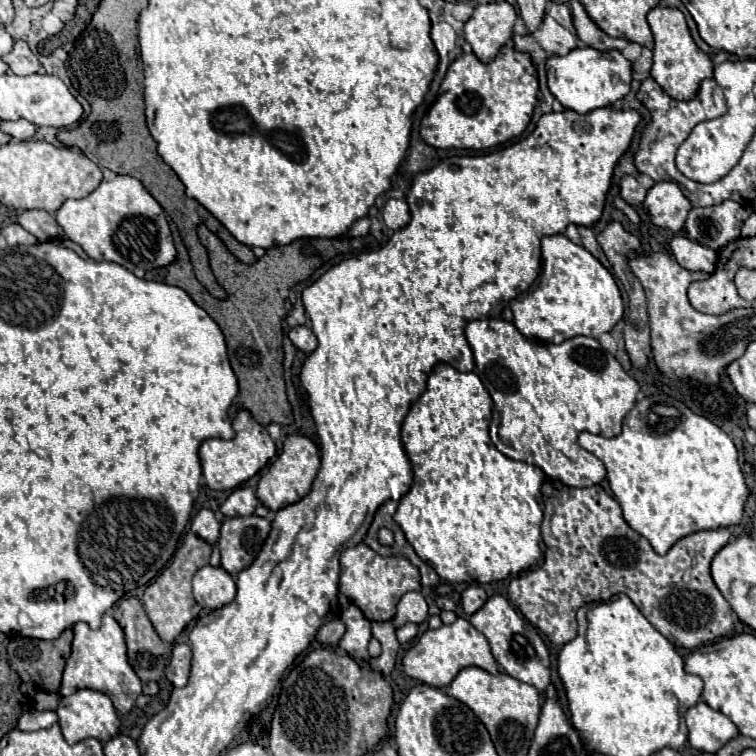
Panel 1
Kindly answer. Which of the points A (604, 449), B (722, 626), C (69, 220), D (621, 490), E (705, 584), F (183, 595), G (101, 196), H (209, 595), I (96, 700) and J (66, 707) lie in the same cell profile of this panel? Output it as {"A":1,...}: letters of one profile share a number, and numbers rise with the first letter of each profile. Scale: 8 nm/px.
{"A":1,"B":2,"C":3,"D":1,"E":2,"F":4,"G":3,"H":5,"I":6,"J":6}

